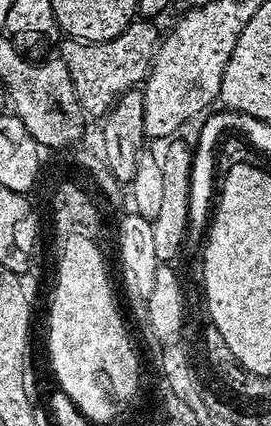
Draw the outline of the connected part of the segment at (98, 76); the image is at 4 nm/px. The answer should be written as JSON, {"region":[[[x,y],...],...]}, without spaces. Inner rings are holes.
{"region":[[[145,18],[134,19],[129,27],[115,38],[94,44],[72,38],[60,41],[62,44],[59,59],[67,66],[67,74],[71,74],[71,82],[75,86],[82,112],[90,117],[104,117],[122,94],[138,87],[144,81],[159,43],[159,32],[157,36],[157,28],[153,24],[156,23]]]}

